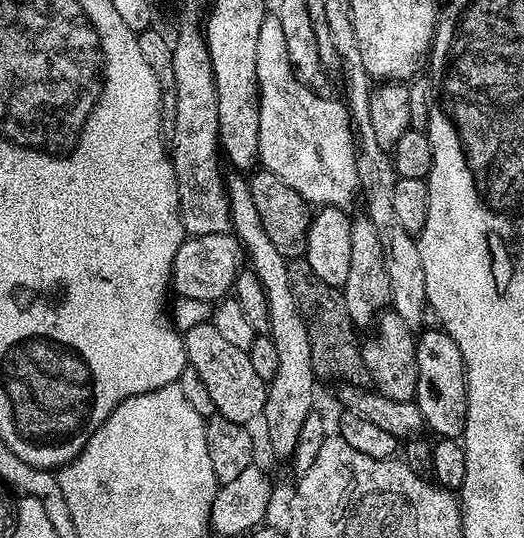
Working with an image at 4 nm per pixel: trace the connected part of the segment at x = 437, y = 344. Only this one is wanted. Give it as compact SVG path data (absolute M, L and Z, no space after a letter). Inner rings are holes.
M443 329L422 330L416 336L417 346L417 394L415 402L425 418L425 427L433 429L442 439L457 439L465 430L467 409L467 385L465 366L459 353L459 345Z

